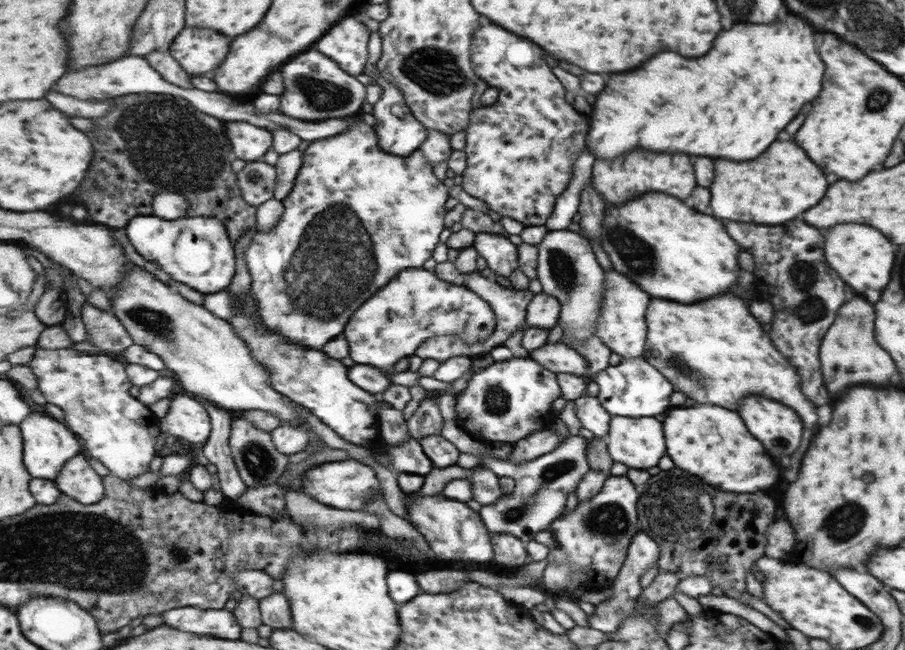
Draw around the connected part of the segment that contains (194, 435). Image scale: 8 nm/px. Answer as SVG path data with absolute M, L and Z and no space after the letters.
M174 395L167 414L159 422L161 434L157 438L157 455L169 434L183 438L194 448L195 464L209 463L204 456L204 446L212 436L212 417L204 403L195 396Z

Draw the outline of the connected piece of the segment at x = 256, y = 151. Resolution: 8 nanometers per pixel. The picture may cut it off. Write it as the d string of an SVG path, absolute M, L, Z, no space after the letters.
M229 122L227 130L237 158L246 162L262 160L274 145L273 132L250 122Z

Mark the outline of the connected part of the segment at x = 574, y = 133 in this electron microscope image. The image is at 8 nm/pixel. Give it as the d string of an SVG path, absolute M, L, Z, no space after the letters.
M483 24L481 30L477 30L477 38L473 38L473 54L472 65L475 67L476 73L481 79L486 81L489 87L498 88L500 95L498 101L491 106L481 106L472 111L472 124L468 126L466 130L467 144L466 153L468 165L465 172L462 174L463 181L462 187L473 196L484 200L489 204L490 208L497 212L500 216L510 216L526 226L543 226L547 224L549 217L552 215L555 208L558 196L561 196L567 186L571 182L573 176L574 166L579 158L579 155L587 148L587 130L579 124L583 124L583 118L579 118L578 110L575 110L575 106L571 106L569 102L565 102L565 86L561 84L561 80L553 74L553 70L547 66L547 60L545 60L545 50L541 46L537 46L535 42L529 42L497 24Z

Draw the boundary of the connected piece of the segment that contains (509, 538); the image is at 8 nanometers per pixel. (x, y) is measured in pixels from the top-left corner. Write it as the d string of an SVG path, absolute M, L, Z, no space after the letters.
M492 533L494 548L494 562L499 571L506 571L512 567L522 566L530 561L526 543L509 533Z

